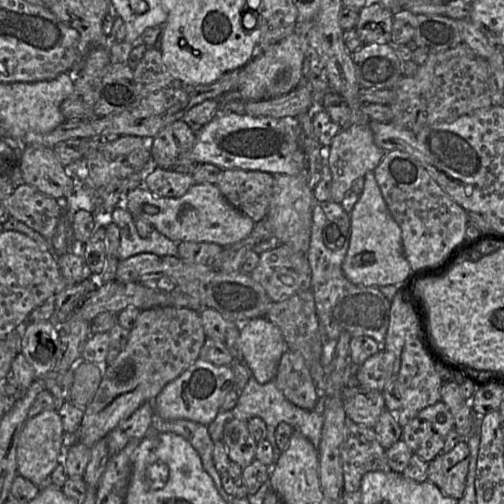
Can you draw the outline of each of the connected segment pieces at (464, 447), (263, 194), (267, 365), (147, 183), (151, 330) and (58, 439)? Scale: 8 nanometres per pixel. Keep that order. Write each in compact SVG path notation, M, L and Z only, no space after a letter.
M461 440L451 451L440 453L429 463L428 480L443 494L459 500L466 487L469 462L469 446Z
M222 169L215 185L234 208L257 223L267 214L273 184L274 177L268 172Z
M266 317L254 318L238 326L240 330L239 349L242 354L242 361L251 370L259 383L264 384L273 380L280 359L288 348L281 329Z
M156 167L144 175L143 186L155 196L178 198L183 196L193 184L194 180L189 172Z
M176 306L142 310L125 348L113 363L103 368L103 378L96 395L84 408L78 442L91 448L143 403L153 401L169 382L200 358L206 338L198 311Z
M56 409L44 410L25 421L17 444L17 472L38 486L48 483L49 477L62 460L62 440L65 431Z

